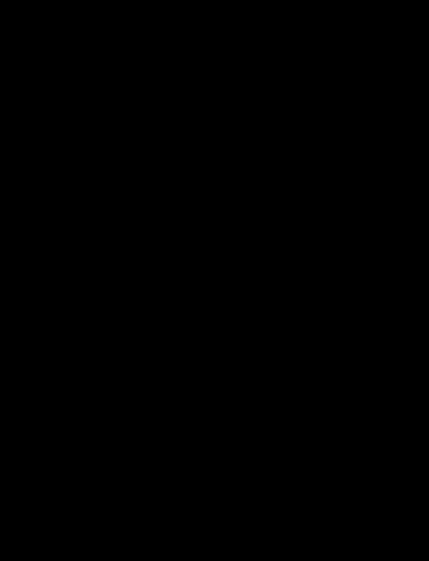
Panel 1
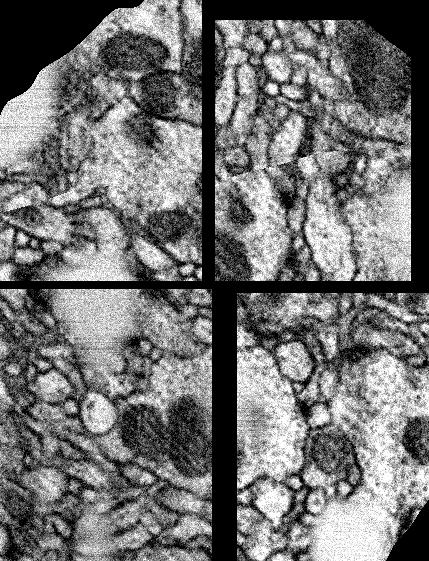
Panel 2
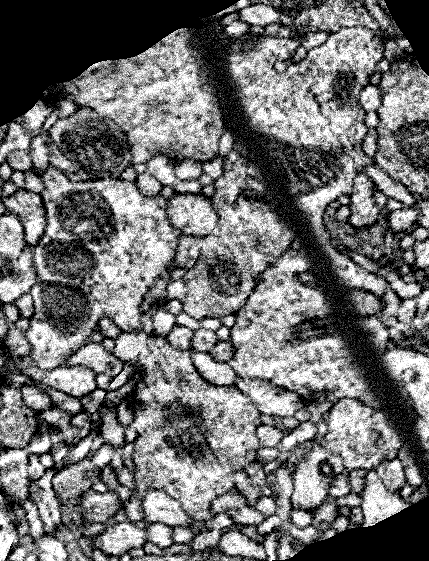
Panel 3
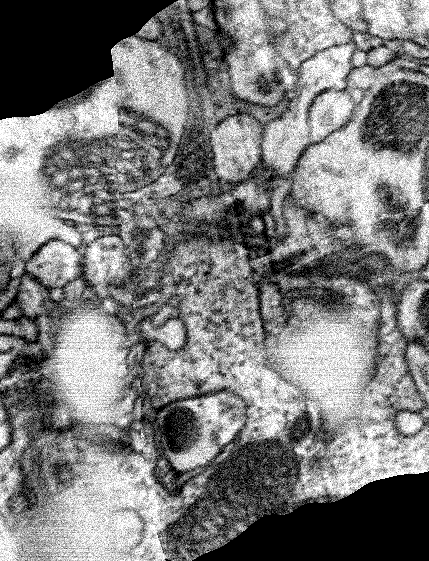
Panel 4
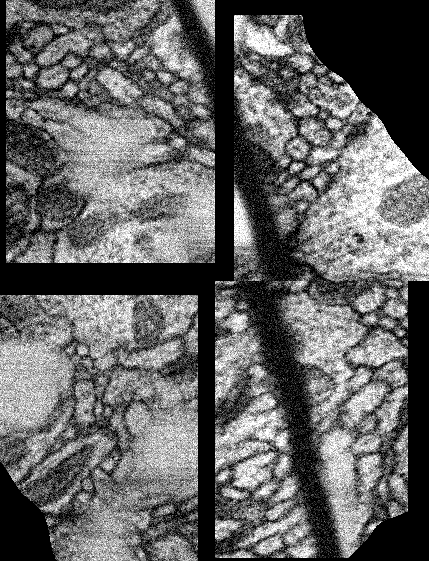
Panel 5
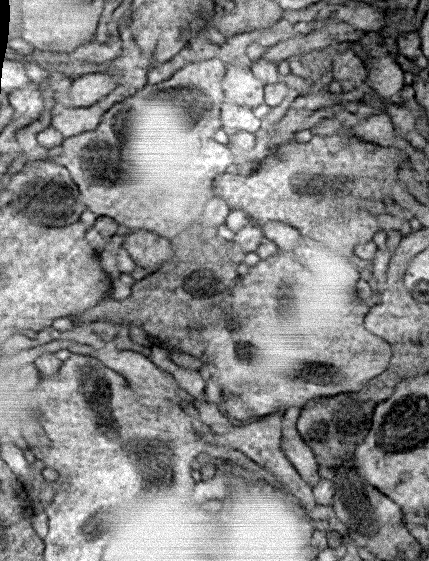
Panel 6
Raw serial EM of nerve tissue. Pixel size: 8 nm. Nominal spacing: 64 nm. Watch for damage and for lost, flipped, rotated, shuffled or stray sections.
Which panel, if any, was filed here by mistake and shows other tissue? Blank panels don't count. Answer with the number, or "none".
4

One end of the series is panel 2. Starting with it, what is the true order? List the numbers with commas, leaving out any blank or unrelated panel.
2, 5, 6, 3

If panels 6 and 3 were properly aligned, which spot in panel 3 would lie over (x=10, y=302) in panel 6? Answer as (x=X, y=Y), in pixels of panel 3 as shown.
(x=188, y=58)

